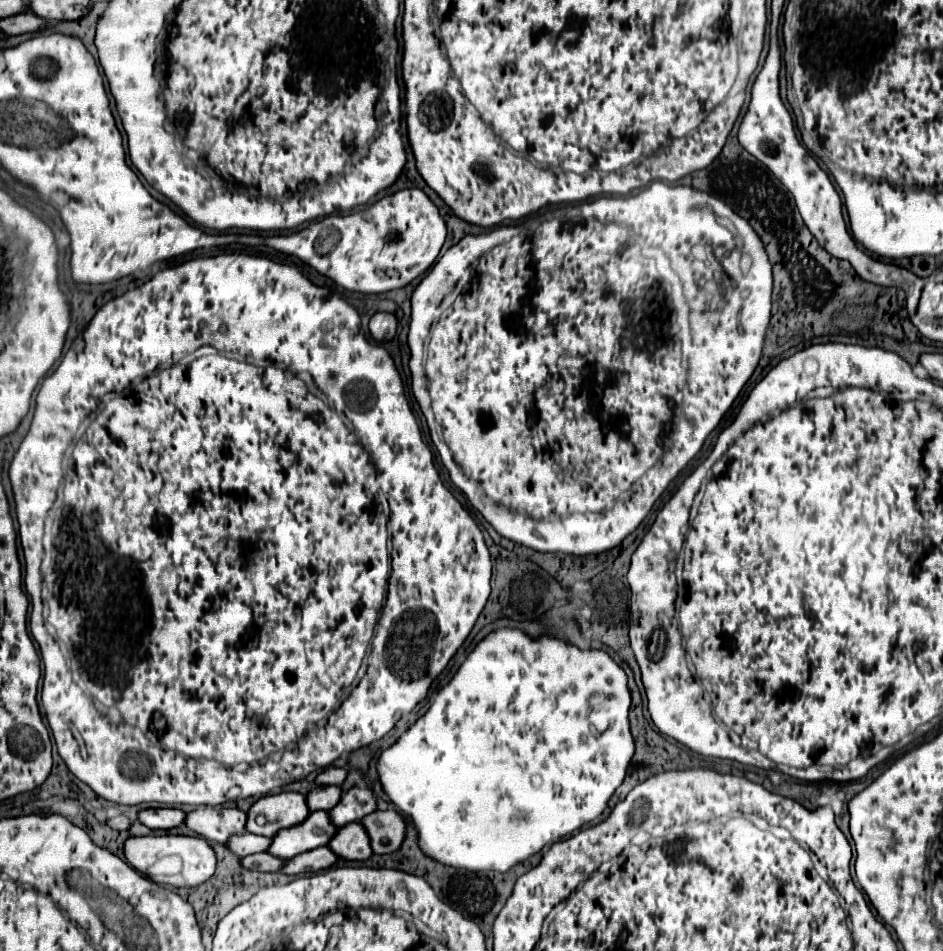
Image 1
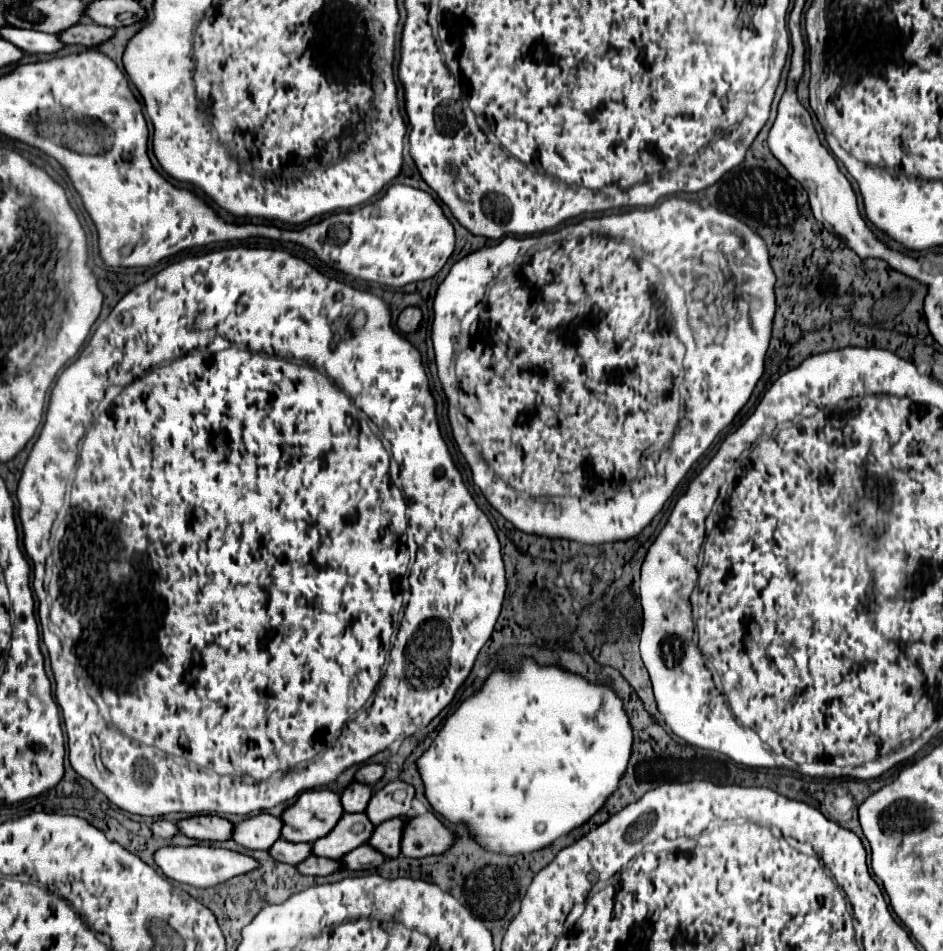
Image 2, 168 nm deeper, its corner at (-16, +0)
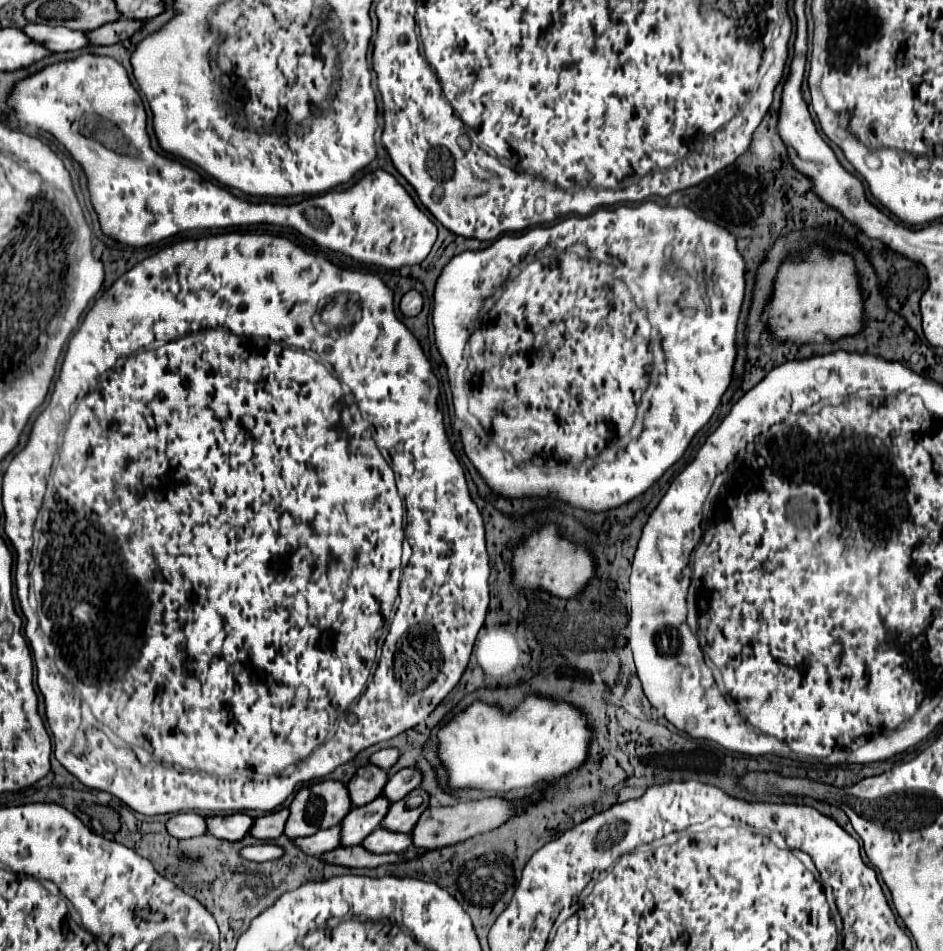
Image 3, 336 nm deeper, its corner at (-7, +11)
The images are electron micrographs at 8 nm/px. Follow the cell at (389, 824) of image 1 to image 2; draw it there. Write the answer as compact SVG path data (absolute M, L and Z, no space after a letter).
M426 812L422 816L412 816L406 824L402 854L410 858L444 854L452 842L456 842L456 834L446 828L432 812Z

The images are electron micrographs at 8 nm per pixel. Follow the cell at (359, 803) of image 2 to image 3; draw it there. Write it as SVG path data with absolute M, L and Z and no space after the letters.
M365 765L365 767L357 769L357 773L347 783L351 803L355 807L359 807L359 805L365 805L365 803L377 799L381 795L381 789L385 783L387 783L387 773L381 771L379 767Z

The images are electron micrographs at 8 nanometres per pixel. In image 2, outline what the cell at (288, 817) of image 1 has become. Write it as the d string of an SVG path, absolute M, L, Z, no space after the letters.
M308 790L302 792L298 796L298 802L294 806L290 806L288 810L284 810L282 820L284 820L284 828L282 828L282 838L288 842L314 842L318 838L328 836L328 832L332 832L334 824L340 820L340 816L344 814L344 808L340 804L340 796L332 790Z

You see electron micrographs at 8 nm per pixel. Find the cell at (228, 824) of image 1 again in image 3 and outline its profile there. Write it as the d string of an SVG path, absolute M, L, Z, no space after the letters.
M283 807L279 811L271 811L253 819L249 835L257 839L277 839L283 833L283 825L289 817L289 809Z

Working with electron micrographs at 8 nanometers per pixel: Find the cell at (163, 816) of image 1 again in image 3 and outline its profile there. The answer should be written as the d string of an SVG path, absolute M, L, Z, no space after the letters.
M233 813L233 815L211 815L211 817L205 817L205 821L207 821L209 835L217 839L237 841L247 835L253 819L243 813Z

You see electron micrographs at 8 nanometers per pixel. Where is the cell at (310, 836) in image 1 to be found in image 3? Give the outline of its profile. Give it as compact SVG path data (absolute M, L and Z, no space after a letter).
M377 797L375 801L363 807L353 807L341 821L341 845L359 845L363 837L367 837L379 827L387 809L389 801L385 797Z

